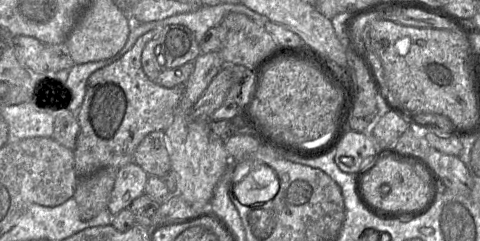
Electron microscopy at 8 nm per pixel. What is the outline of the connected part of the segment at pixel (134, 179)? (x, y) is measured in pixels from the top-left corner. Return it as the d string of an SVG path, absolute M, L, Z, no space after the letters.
M135 162L118 170L107 211L116 216L124 209L130 208L132 202L145 194L149 175Z

